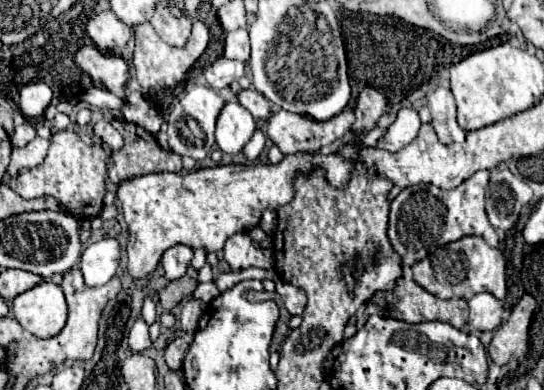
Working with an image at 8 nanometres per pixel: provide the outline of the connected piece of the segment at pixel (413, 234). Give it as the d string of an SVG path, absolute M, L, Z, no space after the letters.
M477 171L473 177L465 179L455 189L439 189L429 183L419 183L403 189L391 201L389 215L389 241L393 249L401 255L403 267L411 267L423 257L427 257L433 249L457 241L467 235L483 237L491 247L497 247L499 237L485 213L485 191L489 183L489 171Z

